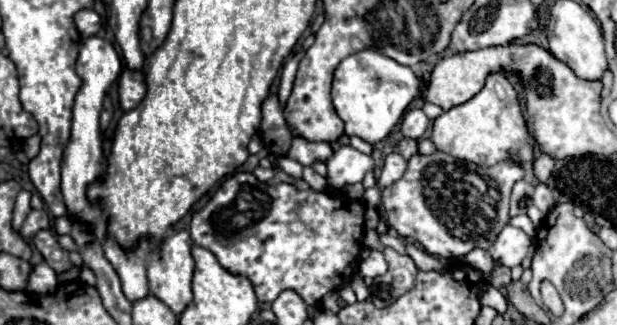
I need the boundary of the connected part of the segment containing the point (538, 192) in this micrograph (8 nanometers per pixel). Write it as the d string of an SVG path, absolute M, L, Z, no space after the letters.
M537 182L535 184L535 192L533 192L533 204L541 210L541 212L549 212L553 206L555 206L555 200L553 200L553 194L551 190L547 188L547 184L541 184Z

